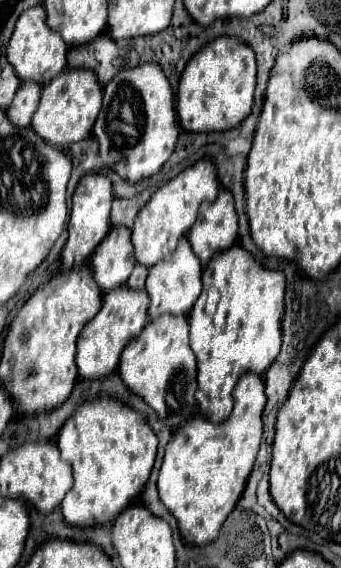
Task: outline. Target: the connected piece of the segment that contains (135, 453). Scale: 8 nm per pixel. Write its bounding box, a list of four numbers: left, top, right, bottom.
[56,400,158,528]

